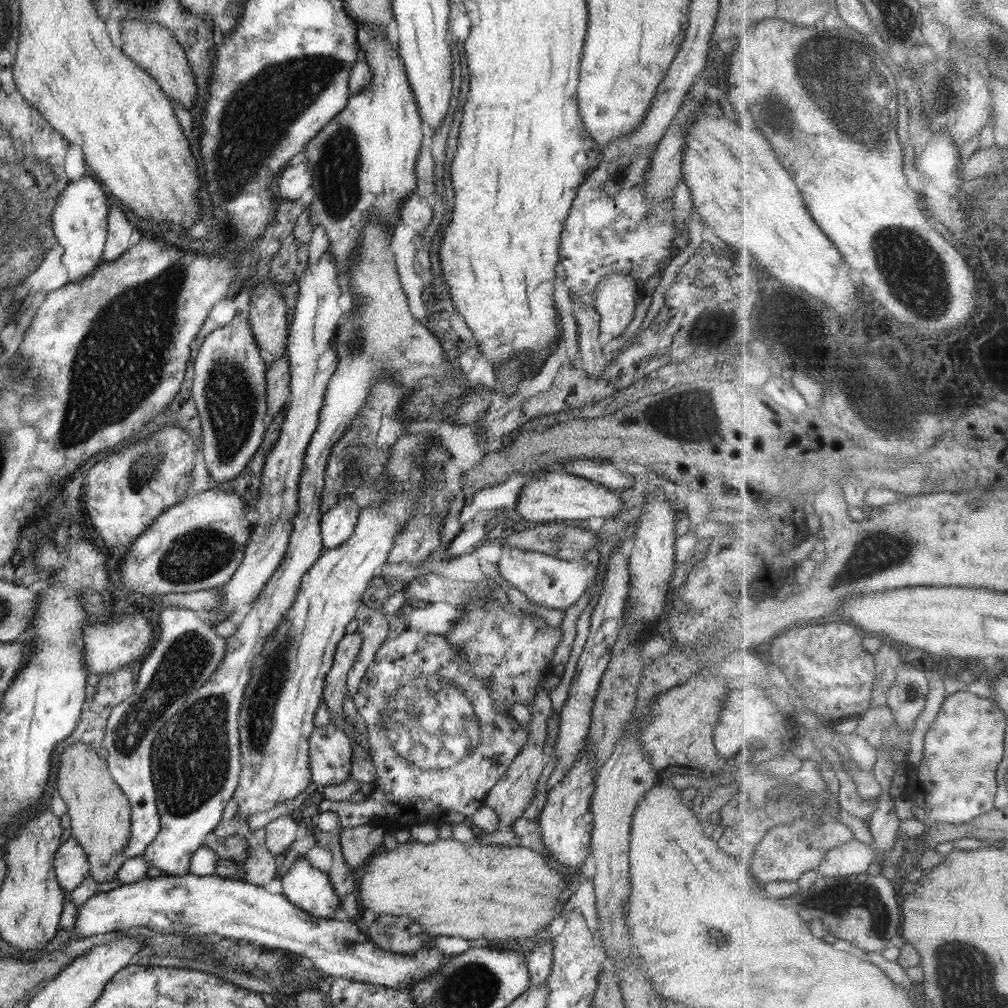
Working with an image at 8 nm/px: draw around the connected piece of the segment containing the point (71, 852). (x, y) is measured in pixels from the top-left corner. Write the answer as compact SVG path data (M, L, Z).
M72 837L60 844L55 852L55 875L65 891L73 891L90 876L87 855Z

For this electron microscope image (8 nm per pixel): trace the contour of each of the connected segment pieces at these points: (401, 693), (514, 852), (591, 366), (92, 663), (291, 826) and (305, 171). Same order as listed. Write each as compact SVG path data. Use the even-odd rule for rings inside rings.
M406 628L396 638L386 640L380 649L376 652L374 661L368 665L368 669L362 676L360 688L354 693L353 704L357 708L357 714L362 718L366 731L368 732L368 754L376 766L376 775L374 775L372 784L374 788L370 790L369 794L364 795L364 799L358 803L352 801L331 801L323 799L318 805L318 810L322 812L334 812L340 819L340 827L337 832L342 832L346 828L356 828L356 826L364 825L379 825L386 829L395 831L398 828L410 830L414 824L422 823L437 823L438 818L445 812L458 812L465 817L472 817L476 810L480 810L485 805L485 798L488 792L492 790L492 786L504 776L504 772L508 770L508 766L512 764L512 760L520 754L522 746L526 744L529 737L527 725L519 725L511 716L501 714L501 712L494 707L492 695L490 694L490 681L476 677L468 672L468 665L466 665L465 654L461 654L457 648L443 634L430 634L426 631L418 631ZM495 756L499 756L500 762L495 761Z
M438 838L433 843L399 844L394 850L381 849L378 854L357 873L357 894L362 906L374 910L376 915L391 914L418 918L422 931L430 936L462 936L466 940L490 938L490 945L504 944L512 940L526 940L558 918L562 908L564 890L568 888L568 876L550 868L542 854L532 849L514 845L461 843L455 839Z
M570 296L573 314L577 320L577 344L580 357L577 358L589 376L602 376L604 366L608 364L608 356L602 352L603 337L600 333L600 314L595 306L578 302Z
M128 614L108 621L98 622L91 620L82 631L84 640L84 655L88 674L96 673L105 675L112 673L124 666L132 666L137 659L143 659L144 653L154 642L152 634L154 628L150 626L150 620L140 614Z
M285 814L268 822L266 830L266 848L274 856L282 854L284 850L289 850L292 843L299 837L300 827L291 815Z
M297 160L280 174L278 192L286 200L299 201L300 196L310 188L312 179L312 170L308 162Z

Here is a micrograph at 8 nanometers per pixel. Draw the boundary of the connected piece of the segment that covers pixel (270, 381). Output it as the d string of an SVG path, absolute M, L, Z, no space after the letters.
M288 354L282 358L268 359L265 380L267 383L267 412L274 417L287 406L290 394L290 364Z

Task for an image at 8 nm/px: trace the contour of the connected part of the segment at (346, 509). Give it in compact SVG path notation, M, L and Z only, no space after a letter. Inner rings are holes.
M344 496L336 506L323 512L320 518L320 532L324 548L336 548L352 536L359 516L359 506L354 498Z

